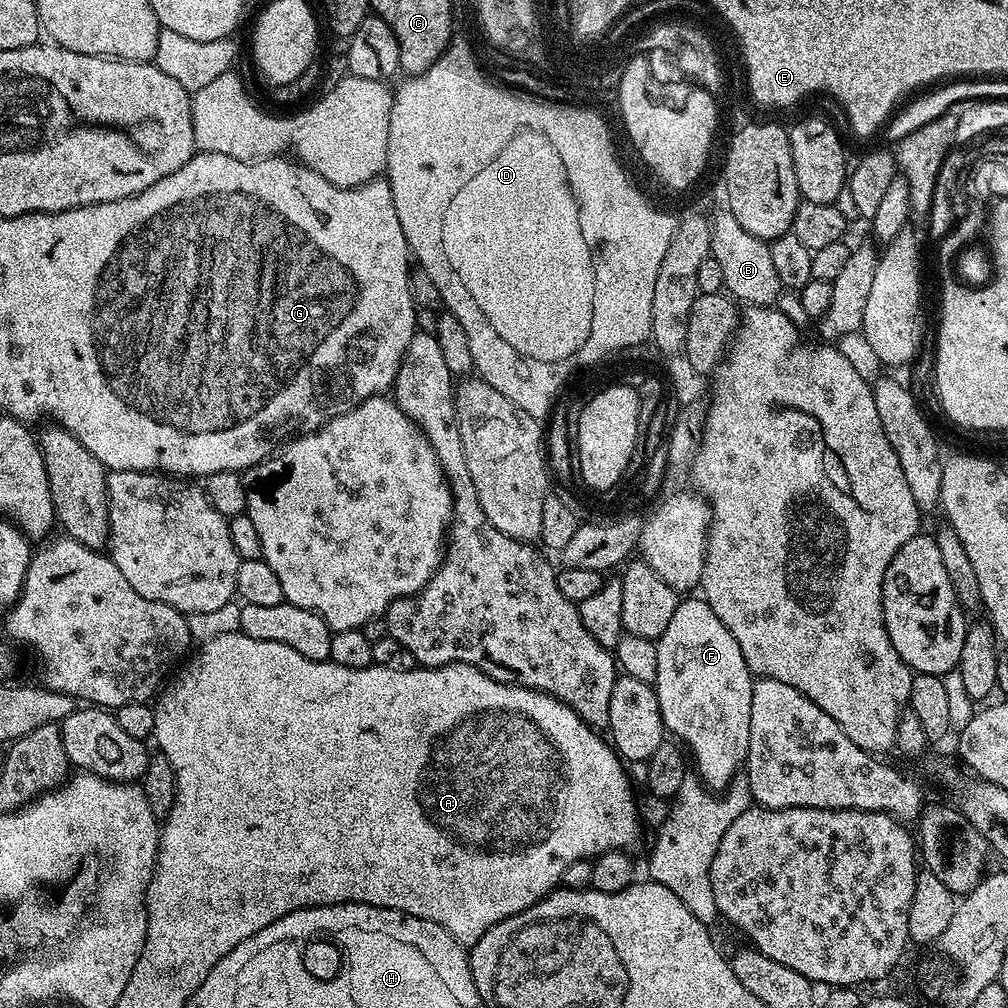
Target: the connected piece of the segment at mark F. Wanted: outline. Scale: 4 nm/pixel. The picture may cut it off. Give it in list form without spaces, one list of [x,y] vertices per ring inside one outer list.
[[[684,598],[679,601],[674,610],[674,615],[670,618],[670,623],[666,625],[666,630],[660,635],[656,641],[656,649],[658,650],[658,678],[655,682],[656,697],[658,698],[658,706],[662,710],[662,722],[665,729],[669,733],[672,732],[677,741],[696,759],[695,771],[698,773],[705,785],[712,790],[723,790],[737,779],[736,772],[745,767],[748,751],[750,750],[750,702],[752,701],[752,685],[754,677],[752,672],[746,666],[746,658],[742,658],[742,650],[738,650],[738,642],[734,642],[734,634],[730,634],[730,630],[726,630],[726,626],[722,626],[722,622],[718,622],[718,614],[714,614],[714,610],[710,610],[710,606],[703,598],[696,600],[688,600],[692,598]]]

